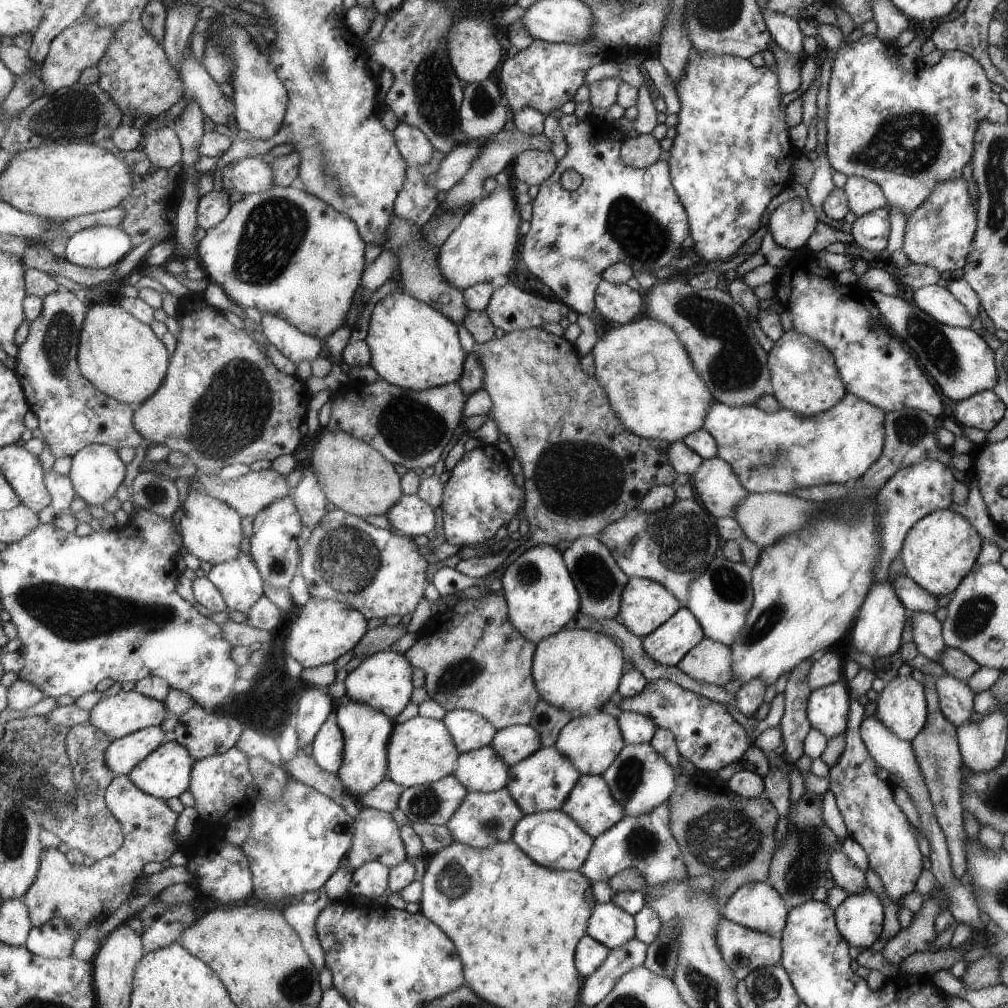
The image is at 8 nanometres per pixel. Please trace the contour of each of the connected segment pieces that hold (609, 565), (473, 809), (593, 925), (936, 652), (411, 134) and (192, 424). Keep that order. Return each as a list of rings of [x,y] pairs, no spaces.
[[[595,537],[574,539],[561,552],[564,564],[580,593],[580,612],[595,619],[613,619],[620,605],[620,596],[628,576],[617,566],[607,547]]]
[[[506,787],[489,793],[469,791],[461,808],[453,814],[446,826],[453,832],[454,840],[473,848],[487,848],[500,841],[509,841],[513,827],[524,815]]]
[[[610,900],[596,903],[592,915],[589,916],[586,933],[593,937],[593,940],[612,949],[633,939],[635,930],[633,917]]]
[[[913,611],[911,614],[913,642],[923,656],[938,662],[941,653],[946,649],[942,641],[941,625],[933,613]]]
[[[399,121],[393,131],[401,154],[409,165],[424,165],[431,160],[435,150],[434,144],[419,127]]]
[[[190,292],[189,295],[179,300],[179,314],[176,320],[179,322],[181,328],[178,338],[178,347],[176,353],[172,355],[168,375],[165,377],[164,383],[161,388],[153,395],[149,400],[146,400],[138,409],[134,416],[134,423],[137,430],[144,436],[145,439],[155,445],[167,445],[172,448],[173,451],[179,451],[185,454],[187,458],[187,464],[195,466],[196,478],[203,476],[211,476],[211,474],[220,473],[223,468],[236,463],[250,465],[257,460],[268,460],[272,463],[282,455],[289,455],[289,453],[295,452],[301,440],[304,436],[301,436],[301,430],[299,426],[305,422],[305,416],[307,416],[307,410],[309,410],[309,402],[313,395],[310,393],[310,388],[305,380],[301,380],[297,376],[285,375],[281,373],[273,364],[271,360],[259,351],[259,344],[261,341],[253,340],[245,330],[237,328],[235,324],[231,324],[223,314],[222,310],[209,305],[202,295],[202,300],[196,301],[195,293]]]

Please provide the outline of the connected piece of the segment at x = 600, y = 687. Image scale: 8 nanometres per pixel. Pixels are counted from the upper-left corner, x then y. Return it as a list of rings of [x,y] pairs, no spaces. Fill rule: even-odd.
[[[562,629],[556,634],[539,640],[535,645],[535,655],[532,657],[532,678],[536,683],[540,700],[545,700],[569,712],[573,718],[583,716],[587,712],[601,711],[601,706],[611,698],[611,694],[618,690],[617,682],[620,682],[621,666],[624,655],[609,635],[594,632],[588,629]]]

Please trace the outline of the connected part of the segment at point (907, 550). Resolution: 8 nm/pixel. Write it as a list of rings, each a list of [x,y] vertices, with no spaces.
[[[937,509],[920,519],[904,536],[903,546],[898,552],[899,558],[905,568],[905,574],[923,587],[935,598],[942,597],[956,590],[961,584],[965,575],[973,568],[975,559],[980,551],[982,538],[975,531],[974,527],[959,513],[951,509]]]

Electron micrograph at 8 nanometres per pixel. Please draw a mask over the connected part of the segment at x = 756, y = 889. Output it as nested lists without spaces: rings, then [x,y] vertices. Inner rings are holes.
[[[748,882],[726,897],[723,918],[780,938],[788,916],[781,895],[767,882]]]

